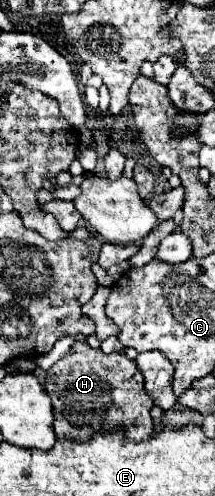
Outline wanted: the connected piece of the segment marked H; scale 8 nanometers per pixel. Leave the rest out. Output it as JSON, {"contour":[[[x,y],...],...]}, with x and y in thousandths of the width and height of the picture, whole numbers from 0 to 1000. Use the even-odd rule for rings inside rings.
{"contour":[[[344,690],[335,706],[214,750],[214,790],[251,819],[251,871],[270,887],[419,887],[456,871],[567,875],[595,891],[716,879],[698,827],[716,806],[670,786],[670,762],[577,710],[484,714],[400,690]]]}

